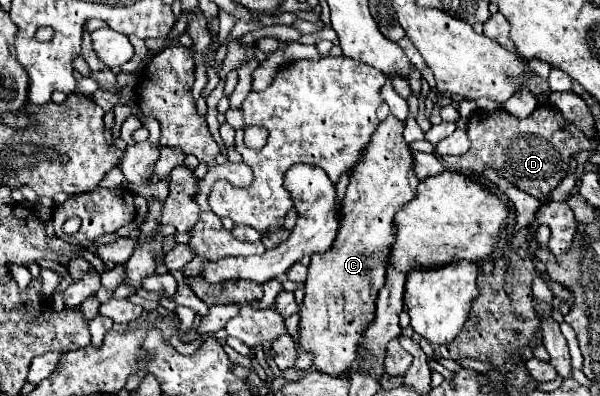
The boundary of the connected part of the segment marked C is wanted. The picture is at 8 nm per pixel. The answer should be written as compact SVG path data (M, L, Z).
M388 115L388 119L382 121L372 133L370 143L364 147L350 175L350 185L342 201L342 221L338 237L328 251L312 255L312 263L308 267L308 279L304 283L306 293L300 305L300 347L314 357L312 365L316 367L316 371L332 377L342 377L356 361L358 343L368 325L374 321L376 297L386 279L386 257L390 245L394 243L394 215L400 207L416 197L418 177L412 171L412 153L402 137L402 131L404 123L396 123L396 119Z

